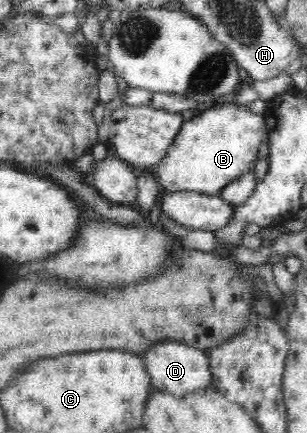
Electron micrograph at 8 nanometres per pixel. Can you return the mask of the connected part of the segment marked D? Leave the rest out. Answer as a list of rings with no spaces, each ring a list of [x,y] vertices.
[[[165,340],[143,353],[145,366],[152,380],[152,388],[173,395],[191,396],[197,391],[215,390],[211,365],[206,351],[173,340]]]

